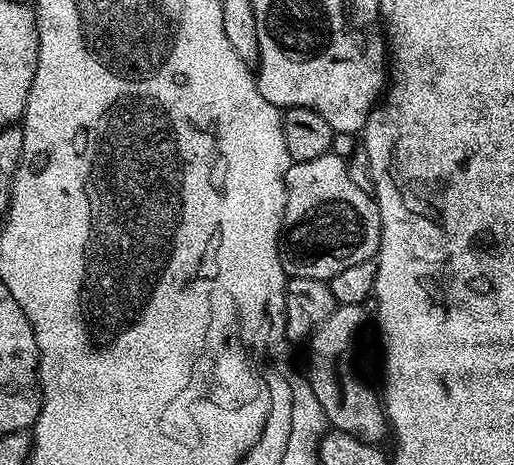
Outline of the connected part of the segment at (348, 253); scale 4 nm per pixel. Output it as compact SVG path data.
M332 152L319 159L294 161L285 173L285 218L281 221L281 266L286 278L329 279L341 271L364 261L373 261L381 245L381 213L370 190L351 183L349 167L344 156Z

